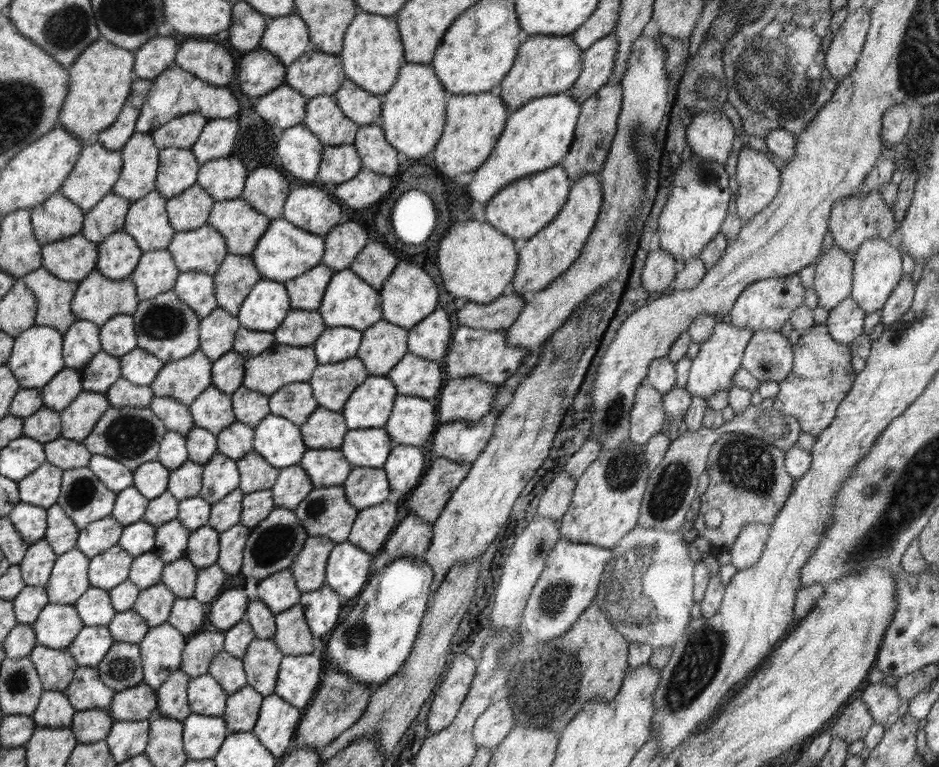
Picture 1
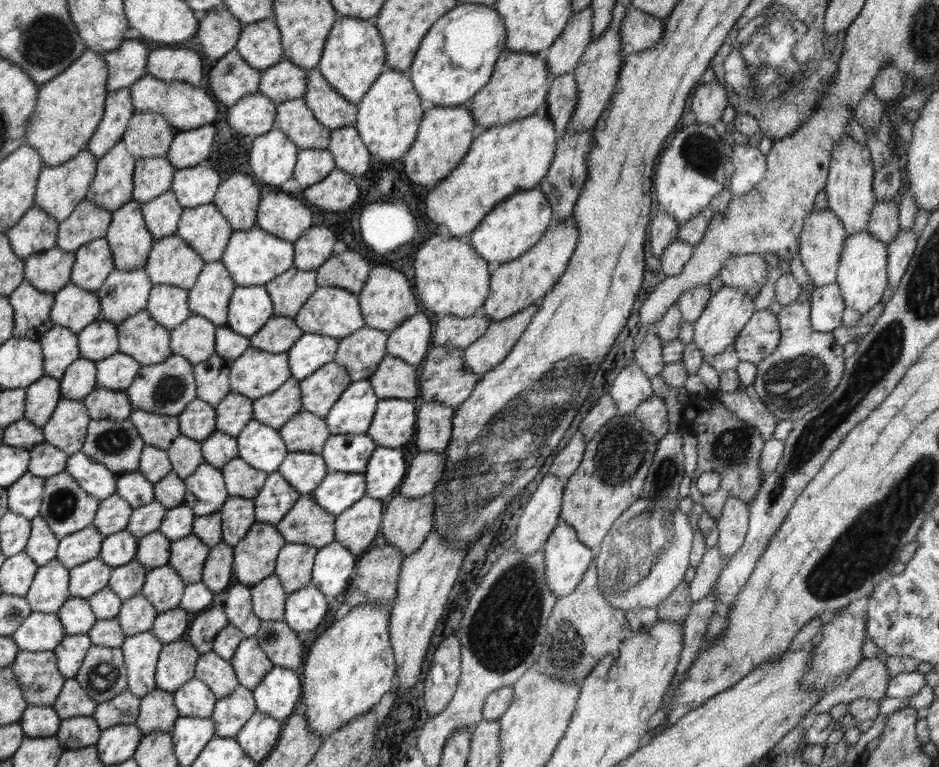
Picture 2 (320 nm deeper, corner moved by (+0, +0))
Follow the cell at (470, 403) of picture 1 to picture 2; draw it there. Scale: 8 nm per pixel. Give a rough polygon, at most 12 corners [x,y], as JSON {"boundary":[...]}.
{"boundary":[[418,401],[419,452],[445,452],[452,406]]}

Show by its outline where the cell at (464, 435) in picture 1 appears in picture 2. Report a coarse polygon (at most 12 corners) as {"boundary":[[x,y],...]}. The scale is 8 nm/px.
{"boundary":[[419,452],[399,494],[433,492],[444,472],[445,452]]}

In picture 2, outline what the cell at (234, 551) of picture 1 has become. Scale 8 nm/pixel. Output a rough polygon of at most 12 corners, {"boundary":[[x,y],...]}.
{"boundary":[[220,541],[201,581],[214,593],[233,578],[233,547]]}

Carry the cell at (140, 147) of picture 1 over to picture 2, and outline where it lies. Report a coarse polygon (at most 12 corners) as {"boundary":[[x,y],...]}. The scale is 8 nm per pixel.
{"boundary":[[123,141],[98,159],[85,200],[111,213],[134,194]]}

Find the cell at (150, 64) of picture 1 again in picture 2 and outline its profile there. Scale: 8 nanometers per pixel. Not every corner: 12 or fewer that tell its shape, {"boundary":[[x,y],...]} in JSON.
{"boundary":[[125,39],[103,52],[108,92],[129,88],[147,72],[148,47]]}

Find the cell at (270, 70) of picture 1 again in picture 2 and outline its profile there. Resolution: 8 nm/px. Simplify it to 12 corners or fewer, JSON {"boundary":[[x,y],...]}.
{"boundary":[[234,48],[213,64],[207,90],[231,107],[259,92],[262,70]]}

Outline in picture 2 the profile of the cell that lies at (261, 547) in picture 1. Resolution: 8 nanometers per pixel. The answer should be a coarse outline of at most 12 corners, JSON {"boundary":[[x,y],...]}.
{"boundary":[[256,521],[233,547],[233,576],[252,587],[275,572],[286,543]]}

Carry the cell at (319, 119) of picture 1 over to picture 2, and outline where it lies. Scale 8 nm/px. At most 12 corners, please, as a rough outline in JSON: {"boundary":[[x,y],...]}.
{"boundary":[[303,98],[277,104],[273,128],[298,149],[328,149]]}

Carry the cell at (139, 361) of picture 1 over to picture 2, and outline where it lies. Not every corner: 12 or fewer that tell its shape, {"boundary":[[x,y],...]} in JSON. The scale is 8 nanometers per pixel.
{"boundary":[[121,352],[95,361],[97,387],[127,390],[142,366]]}

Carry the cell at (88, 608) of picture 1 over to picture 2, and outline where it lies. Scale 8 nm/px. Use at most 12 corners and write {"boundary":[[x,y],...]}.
{"boundary":[[69,597],[57,614],[66,635],[97,621],[86,598]]}

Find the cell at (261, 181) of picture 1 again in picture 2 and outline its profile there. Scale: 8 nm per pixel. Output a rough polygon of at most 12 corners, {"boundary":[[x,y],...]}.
{"boundary":[[238,173],[213,204],[234,231],[256,226],[260,194]]}

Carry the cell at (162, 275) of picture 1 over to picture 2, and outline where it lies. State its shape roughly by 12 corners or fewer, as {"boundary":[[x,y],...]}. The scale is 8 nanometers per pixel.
{"boundary":[[145,267],[114,269],[94,292],[98,320],[119,325],[148,306]]}

